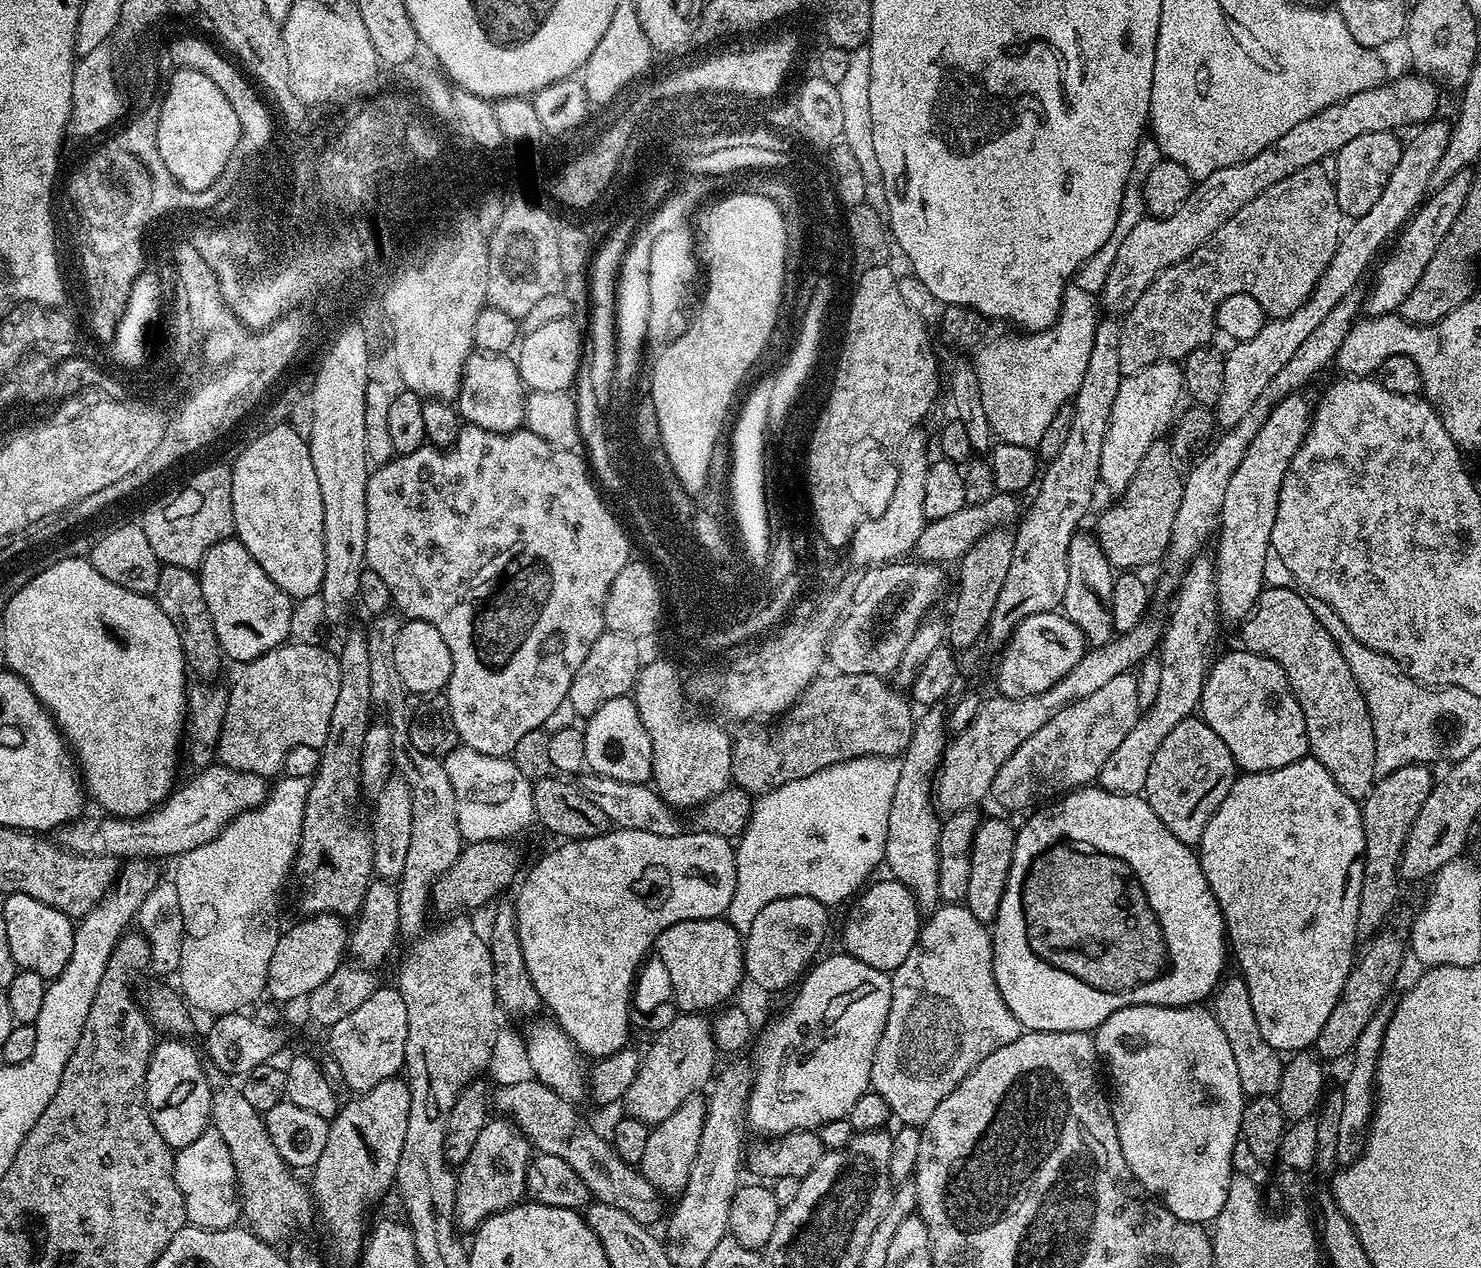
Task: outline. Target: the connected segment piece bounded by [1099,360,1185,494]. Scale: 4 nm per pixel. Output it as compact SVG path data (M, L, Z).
M1175 360L1151 364L1137 372L1127 373L1121 379L1110 410L1106 438L1102 442L1099 483L1103 487L1105 484L1115 494L1123 494L1126 486L1130 486L1134 470L1138 470L1138 462L1142 462L1142 454L1146 454L1152 443L1164 434L1172 415L1173 420L1177 415L1176 403L1184 391L1184 369Z

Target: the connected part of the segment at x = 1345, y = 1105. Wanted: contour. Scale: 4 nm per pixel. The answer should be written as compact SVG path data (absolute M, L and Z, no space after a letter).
M1387 998L1381 1002L1380 1008L1370 1018L1370 1022L1366 1023L1366 1028L1362 1030L1356 1047L1350 1053L1352 1065L1349 1066L1348 1077L1342 1085L1344 1097L1342 1098L1342 1118L1338 1118L1338 1154L1336 1155L1337 1161L1344 1166L1354 1163L1364 1153L1364 1141L1368 1139L1374 1111L1376 1067L1380 1057L1380 1047L1384 1041L1384 1031L1392 1017L1393 1007L1391 999Z

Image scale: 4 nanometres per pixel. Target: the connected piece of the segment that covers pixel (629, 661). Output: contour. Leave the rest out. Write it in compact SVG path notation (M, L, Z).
M605 630L594 642L594 646L590 646L590 654L586 654L586 662L578 666L578 674L574 674L568 691L567 699L574 706L577 717L590 717L594 710L598 710L598 706L610 702L610 698L627 696L633 691L642 667L640 648L636 644L639 643L631 636Z

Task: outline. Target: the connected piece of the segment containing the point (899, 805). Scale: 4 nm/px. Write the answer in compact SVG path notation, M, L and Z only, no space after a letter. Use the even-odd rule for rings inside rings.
M932 706L919 713L912 726L912 737L908 749L902 753L898 786L894 786L894 798L890 802L888 837L884 847L883 863L888 864L891 879L902 882L912 891L916 906L921 910L932 910L941 903L938 890L938 838L941 817L934 803L934 788L930 781L946 747L946 712L943 707Z

